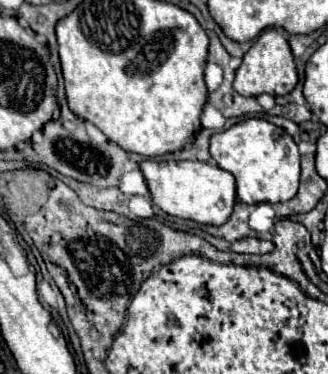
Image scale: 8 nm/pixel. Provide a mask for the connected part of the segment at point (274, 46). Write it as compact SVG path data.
M265 29L251 45L251 49L243 55L243 63L235 73L233 89L245 97L257 97L261 93L277 97L293 91L295 85L297 85L297 69L287 39L275 29Z

